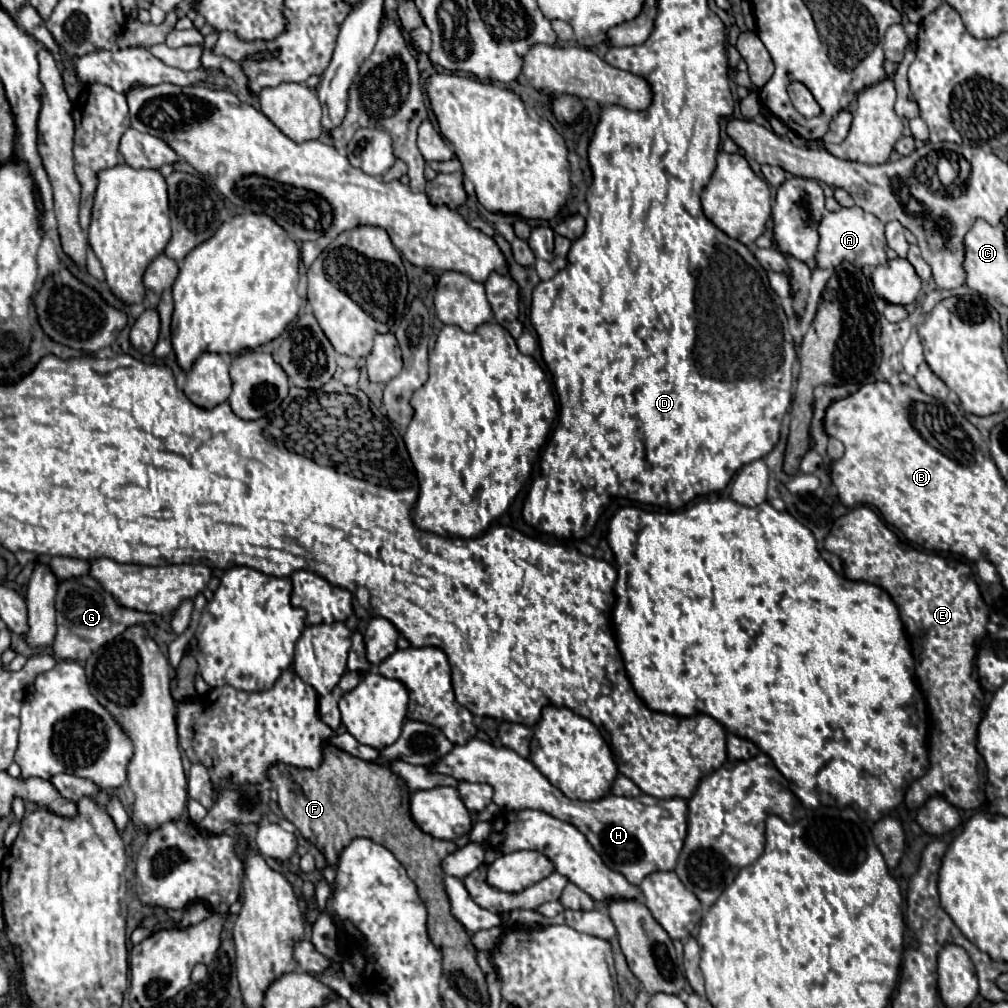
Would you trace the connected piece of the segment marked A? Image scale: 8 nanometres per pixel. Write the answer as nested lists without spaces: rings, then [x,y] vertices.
[[[856,205],[848,207],[848,209],[840,209],[836,213],[824,215],[824,219],[820,221],[818,233],[820,233],[820,245],[818,245],[816,263],[820,267],[840,265],[844,261],[848,261],[858,268],[876,267],[876,265],[886,265],[888,263],[884,223],[878,217],[862,211]]]

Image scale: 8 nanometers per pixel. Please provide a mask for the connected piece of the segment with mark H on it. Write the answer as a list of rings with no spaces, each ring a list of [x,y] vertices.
[[[472,737],[466,745],[454,745],[450,753],[426,767],[442,775],[452,775],[458,781],[492,785],[494,803],[500,809],[538,809],[572,823],[586,835],[602,861],[634,885],[640,885],[654,871],[674,871],[684,847],[688,831],[688,803],[684,799],[656,799],[646,793],[638,797],[616,797],[610,793],[598,801],[572,801],[532,761],[508,747],[494,747],[478,737]]]

